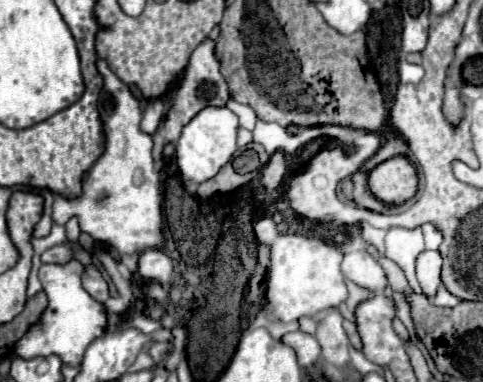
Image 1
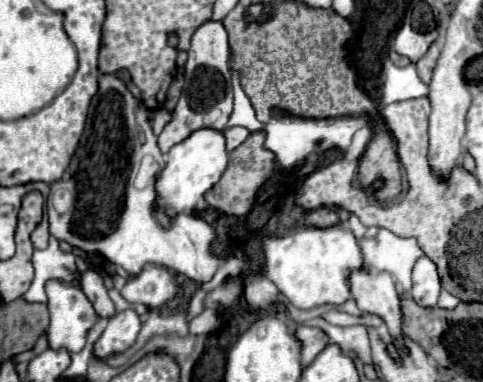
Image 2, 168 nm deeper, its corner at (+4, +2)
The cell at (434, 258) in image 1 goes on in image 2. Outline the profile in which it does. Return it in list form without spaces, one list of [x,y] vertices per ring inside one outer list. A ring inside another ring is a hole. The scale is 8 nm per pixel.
[[[419,257],[413,267],[413,289],[411,297],[421,307],[435,307],[441,291],[441,281],[437,275],[437,267],[429,257]]]

